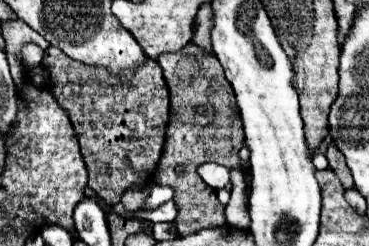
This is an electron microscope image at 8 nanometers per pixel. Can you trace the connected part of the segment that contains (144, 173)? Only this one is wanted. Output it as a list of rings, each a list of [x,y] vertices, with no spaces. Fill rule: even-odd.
[[[50,47],[44,53],[44,65],[50,69],[52,95],[68,111],[76,129],[88,169],[88,187],[100,193],[108,207],[114,207],[128,187],[142,185],[154,177],[170,107],[162,69],[156,61],[148,59],[136,73],[114,75],[108,69],[68,59],[58,47]]]

